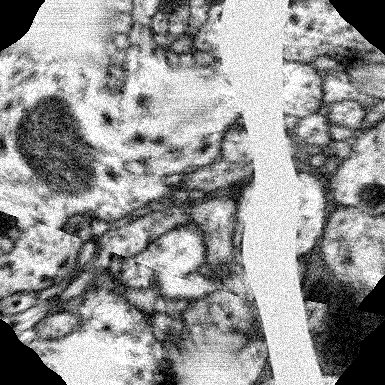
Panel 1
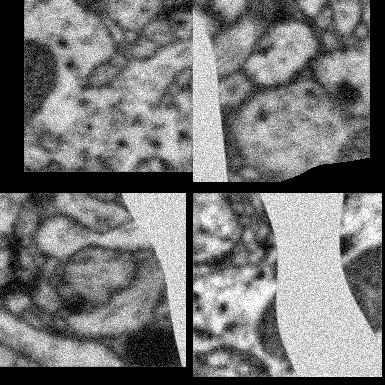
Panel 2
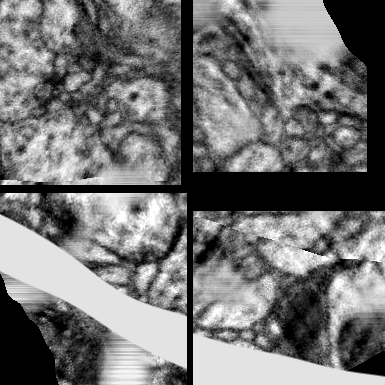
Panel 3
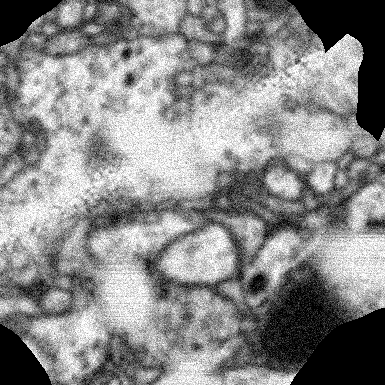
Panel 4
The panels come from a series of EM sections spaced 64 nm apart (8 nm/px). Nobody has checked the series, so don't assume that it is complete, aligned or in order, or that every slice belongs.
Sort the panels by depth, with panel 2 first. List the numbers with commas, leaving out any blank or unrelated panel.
2, 1, 4, 3

